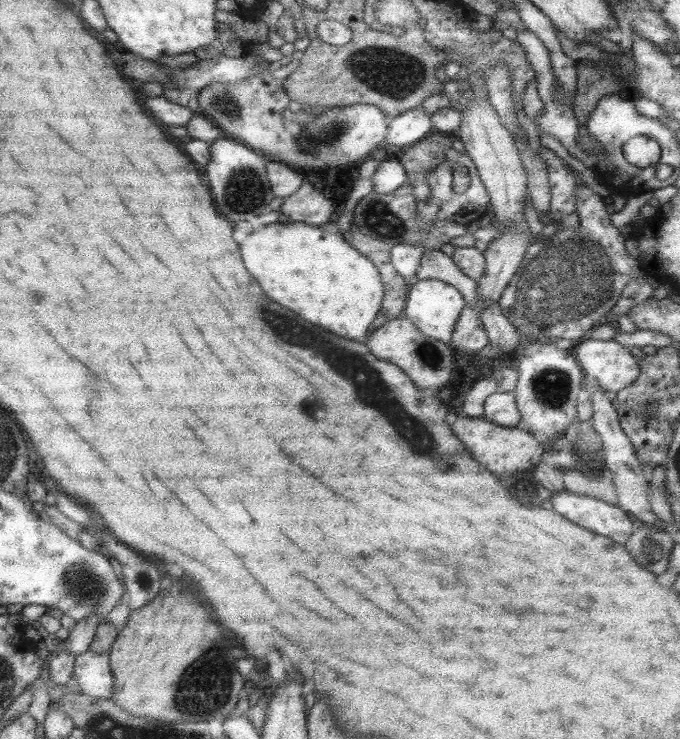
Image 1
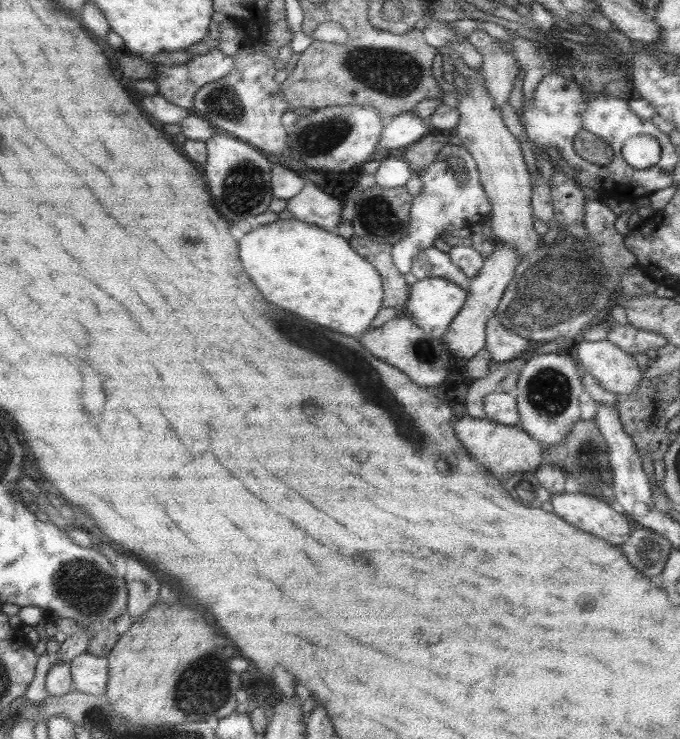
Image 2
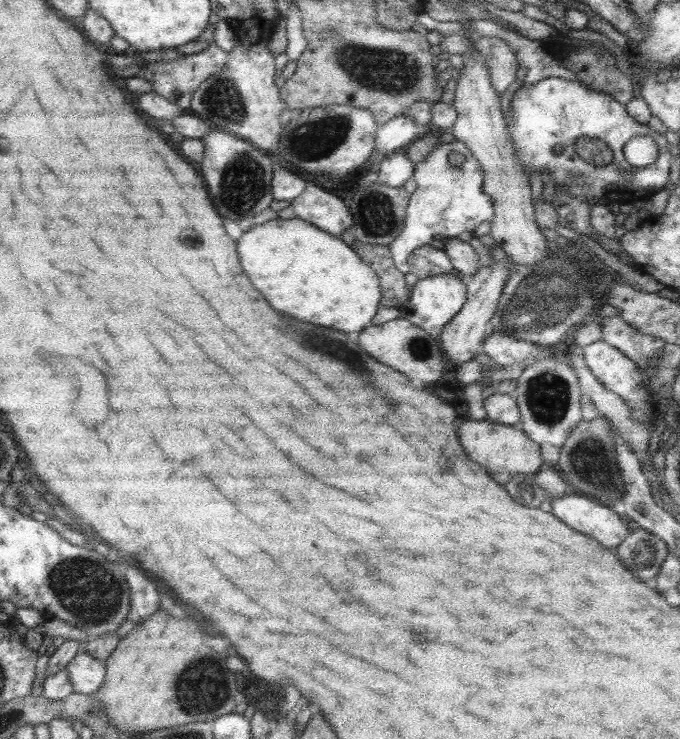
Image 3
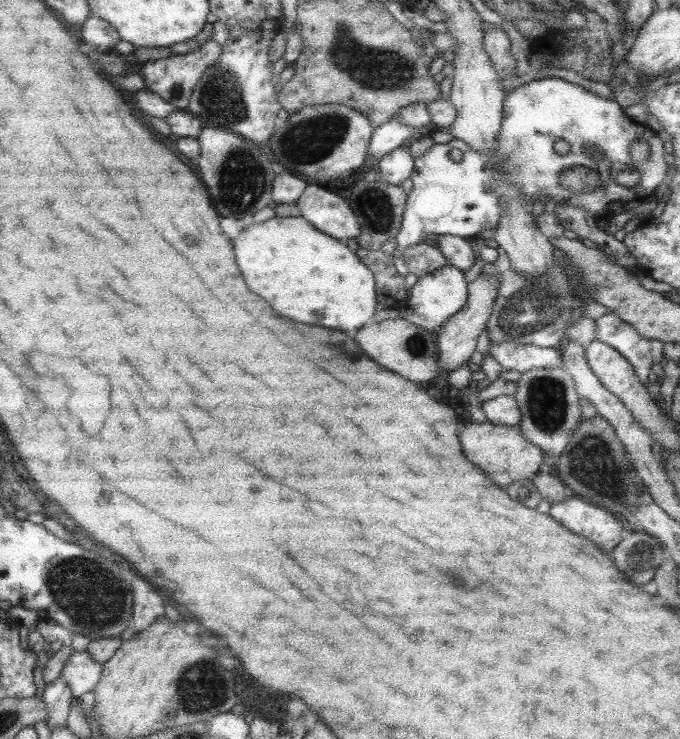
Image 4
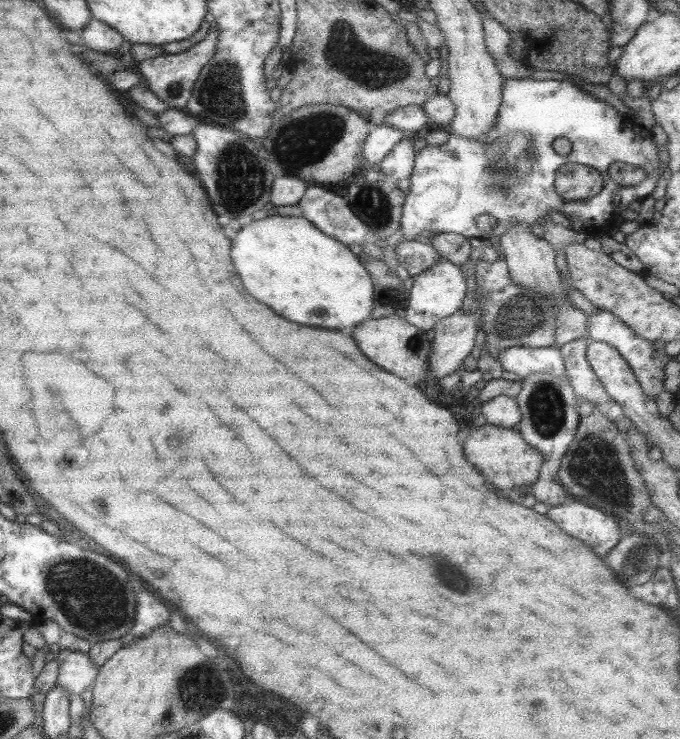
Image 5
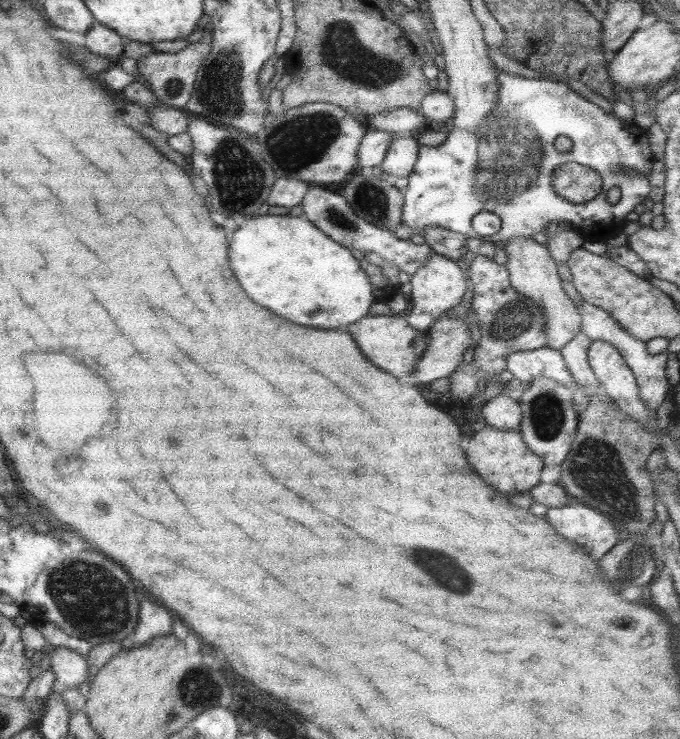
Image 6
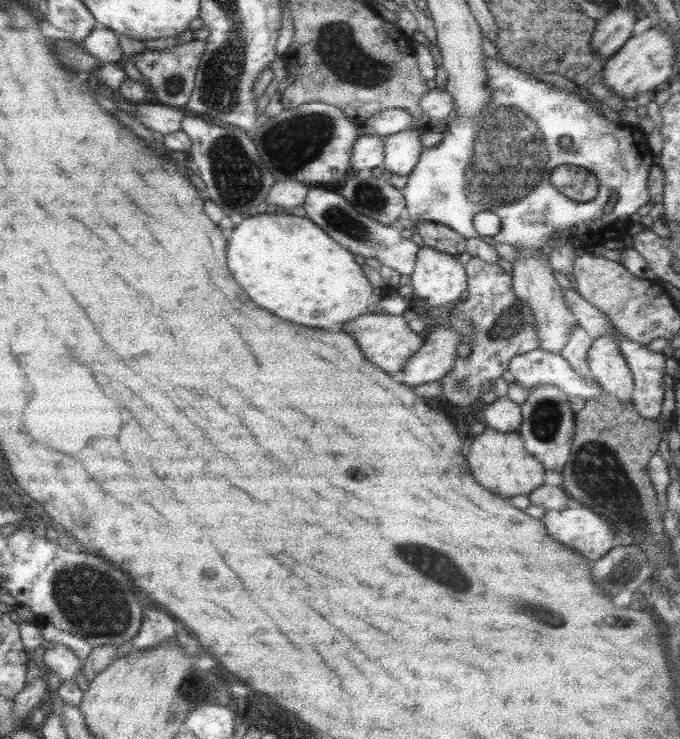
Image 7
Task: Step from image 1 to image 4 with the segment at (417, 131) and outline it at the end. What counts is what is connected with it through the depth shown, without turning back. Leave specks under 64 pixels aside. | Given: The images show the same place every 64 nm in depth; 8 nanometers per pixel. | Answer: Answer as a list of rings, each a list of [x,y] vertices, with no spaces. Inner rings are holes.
[[[393,117],[387,122],[374,127],[371,132],[371,138],[369,138],[367,153],[369,153],[369,156],[379,160],[393,149],[410,142],[417,134],[411,130],[411,127],[407,127],[399,119]]]

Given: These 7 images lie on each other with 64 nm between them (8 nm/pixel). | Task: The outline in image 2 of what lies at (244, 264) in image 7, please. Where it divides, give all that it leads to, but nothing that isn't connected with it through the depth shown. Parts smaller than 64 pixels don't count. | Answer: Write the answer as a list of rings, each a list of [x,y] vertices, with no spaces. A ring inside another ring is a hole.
[[[275,220],[239,240],[239,260],[261,296],[307,322],[343,336],[361,336],[377,314],[382,284],[373,265],[336,232],[297,220]]]

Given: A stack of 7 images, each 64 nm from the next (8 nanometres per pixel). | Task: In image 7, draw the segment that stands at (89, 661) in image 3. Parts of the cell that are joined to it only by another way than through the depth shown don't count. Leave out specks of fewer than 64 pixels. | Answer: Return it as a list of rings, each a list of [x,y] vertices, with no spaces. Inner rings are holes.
[[[47,642],[41,662],[47,670],[57,674],[59,683],[67,680],[73,681],[76,674],[81,671],[82,662],[79,657],[60,643]]]

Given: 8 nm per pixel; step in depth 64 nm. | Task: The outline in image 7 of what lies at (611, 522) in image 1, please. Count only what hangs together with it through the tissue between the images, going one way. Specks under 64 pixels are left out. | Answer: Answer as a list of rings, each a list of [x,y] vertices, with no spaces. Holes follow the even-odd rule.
[[[569,504],[564,509],[546,510],[540,519],[547,528],[547,534],[551,539],[573,549],[589,563],[601,558],[613,546],[615,532],[611,530],[609,523],[587,507]]]

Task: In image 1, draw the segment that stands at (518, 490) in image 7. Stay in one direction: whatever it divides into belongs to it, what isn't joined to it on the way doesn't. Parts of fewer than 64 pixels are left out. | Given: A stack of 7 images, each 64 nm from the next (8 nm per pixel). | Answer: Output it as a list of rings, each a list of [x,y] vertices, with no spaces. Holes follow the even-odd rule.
[[[459,415],[451,424],[451,432],[463,442],[463,446],[469,450],[473,460],[477,460],[501,482],[513,472],[533,470],[533,467],[541,462],[541,454],[544,453],[542,443],[537,442],[527,429],[503,427],[479,417]]]

